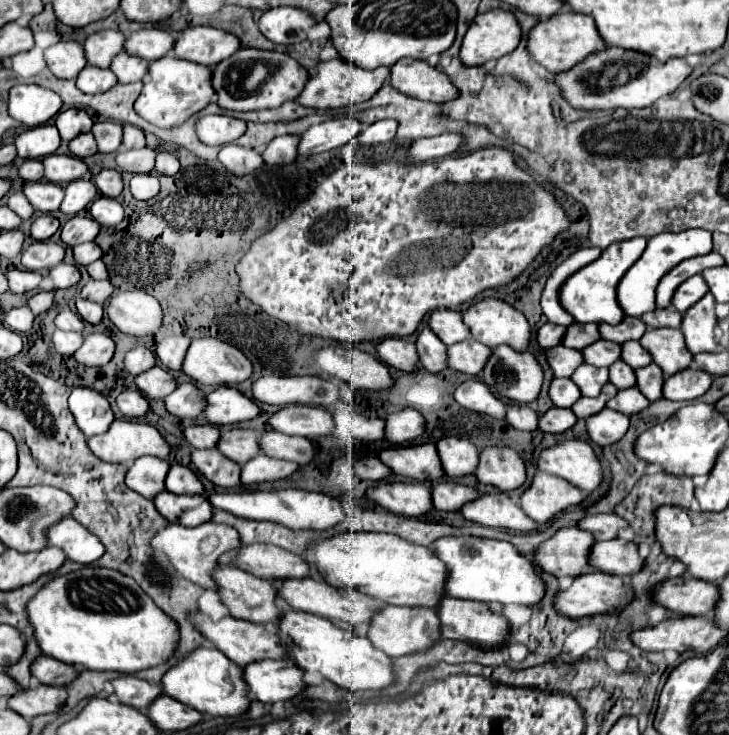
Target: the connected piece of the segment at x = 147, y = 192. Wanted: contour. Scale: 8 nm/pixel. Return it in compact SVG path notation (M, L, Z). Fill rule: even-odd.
M155 173L135 175L131 179L131 193L135 199L151 199L159 193L159 177Z

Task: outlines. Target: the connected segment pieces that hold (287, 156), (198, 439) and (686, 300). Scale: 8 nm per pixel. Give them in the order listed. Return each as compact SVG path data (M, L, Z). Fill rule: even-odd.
M281 135L275 137L263 151L263 159L269 165L291 165L297 161L299 135Z
M191 425L185 429L185 439L195 449L215 449L221 439L221 431L215 425Z
M693 275L689 277L689 281L679 285L677 293L673 295L673 305L683 313L689 307L693 307L707 291L709 291L709 285L705 283L705 279L701 275Z

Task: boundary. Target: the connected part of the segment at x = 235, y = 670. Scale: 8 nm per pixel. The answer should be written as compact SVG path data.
M201 647L193 655L179 661L165 673L161 687L165 695L213 717L237 717L251 705L247 697L249 689L245 685L245 679L241 677L241 667L215 647Z

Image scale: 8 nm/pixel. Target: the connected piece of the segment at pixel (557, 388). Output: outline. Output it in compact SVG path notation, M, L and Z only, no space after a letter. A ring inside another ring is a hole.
M553 379L549 397L557 407L571 407L581 397L581 391L571 379Z

